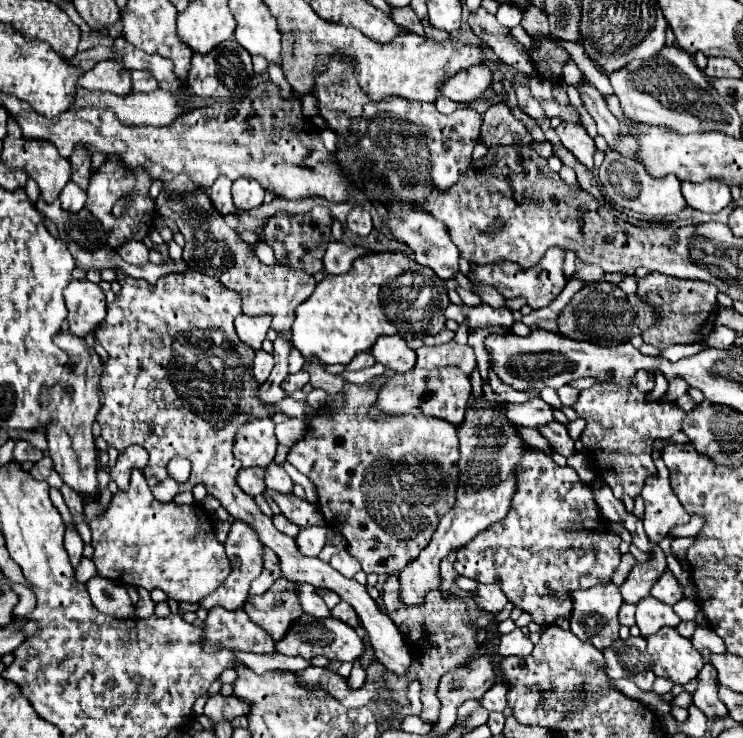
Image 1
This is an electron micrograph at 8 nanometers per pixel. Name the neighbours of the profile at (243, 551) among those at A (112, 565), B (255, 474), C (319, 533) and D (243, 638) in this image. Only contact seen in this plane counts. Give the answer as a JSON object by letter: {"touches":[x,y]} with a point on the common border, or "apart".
{"A":{"touches":[225,577]},"B":"apart","C":"apart","D":{"touches":[225,608]}}

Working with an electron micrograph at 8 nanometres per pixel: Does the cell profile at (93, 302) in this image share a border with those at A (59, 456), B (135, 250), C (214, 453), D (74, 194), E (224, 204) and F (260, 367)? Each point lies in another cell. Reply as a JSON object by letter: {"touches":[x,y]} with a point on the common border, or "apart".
{"A":{"touches":[72,334]},"B":"apart","C":{"touches":[102,320]},"D":"apart","E":"apart","F":"apart"}

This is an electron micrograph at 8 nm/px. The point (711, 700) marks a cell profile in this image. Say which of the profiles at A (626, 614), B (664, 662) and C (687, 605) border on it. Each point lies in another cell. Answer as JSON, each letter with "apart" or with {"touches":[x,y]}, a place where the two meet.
{"A":"apart","B":{"touches":[703,664]},"C":"apart"}

